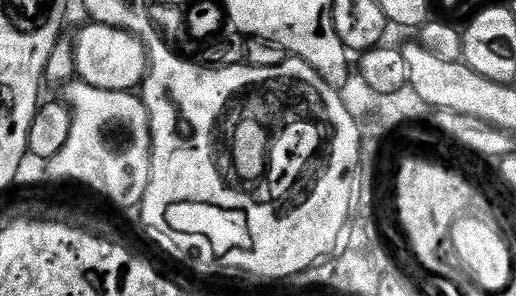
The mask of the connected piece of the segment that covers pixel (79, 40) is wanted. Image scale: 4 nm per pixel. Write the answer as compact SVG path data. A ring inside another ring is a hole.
M89 22L89 25L75 36L75 45L76 75L84 84L90 84L99 90L116 92L133 92L140 89L145 73L149 71L149 55L145 53L145 44L141 37L134 36L123 28Z

